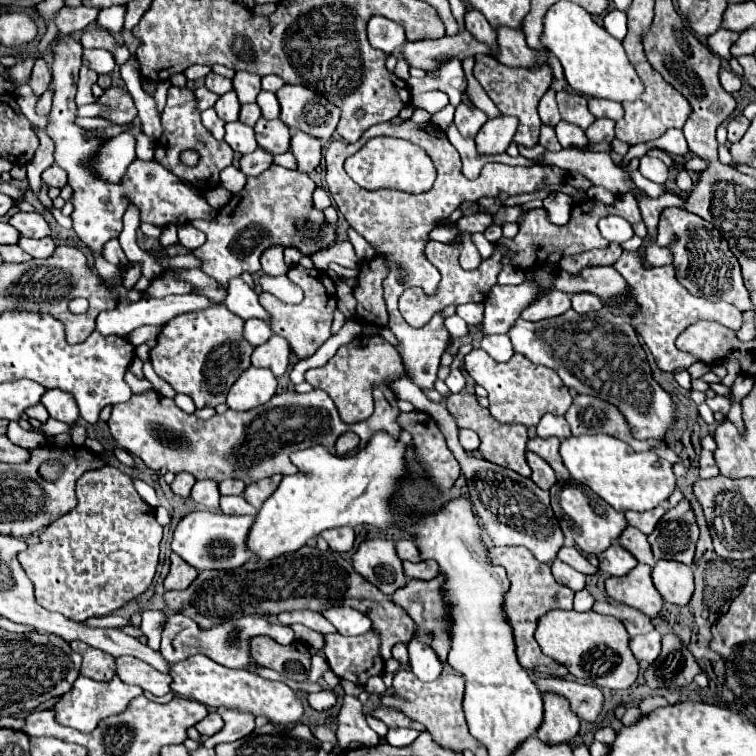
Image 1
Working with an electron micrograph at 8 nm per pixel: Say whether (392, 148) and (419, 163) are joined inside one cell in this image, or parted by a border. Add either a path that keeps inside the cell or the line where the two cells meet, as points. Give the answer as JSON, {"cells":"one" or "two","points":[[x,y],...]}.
{"cells":"one","points":[[408,149]]}

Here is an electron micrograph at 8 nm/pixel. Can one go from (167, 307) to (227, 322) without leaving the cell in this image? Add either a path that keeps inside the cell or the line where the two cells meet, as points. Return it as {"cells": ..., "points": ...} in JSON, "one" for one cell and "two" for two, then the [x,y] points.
{"cells":"two","points":[[161,327],[164,324],[168,324],[178,314],[203,310],[213,306],[212,302],[205,296],[191,293]]}

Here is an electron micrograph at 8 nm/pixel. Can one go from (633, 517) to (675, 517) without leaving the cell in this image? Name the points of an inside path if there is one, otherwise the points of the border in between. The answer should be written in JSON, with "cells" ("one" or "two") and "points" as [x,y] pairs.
{"cells":"two","points":[[648,537],[650,534],[653,534],[653,531],[655,530],[657,523],[660,521],[660,518],[664,516],[664,514],[667,511]]}

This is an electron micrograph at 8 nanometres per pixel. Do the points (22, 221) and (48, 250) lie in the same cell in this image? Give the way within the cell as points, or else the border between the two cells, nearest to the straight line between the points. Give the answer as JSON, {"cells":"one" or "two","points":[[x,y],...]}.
{"cells":"two","points":[[21,237],[42,239],[45,237],[54,236]]}

